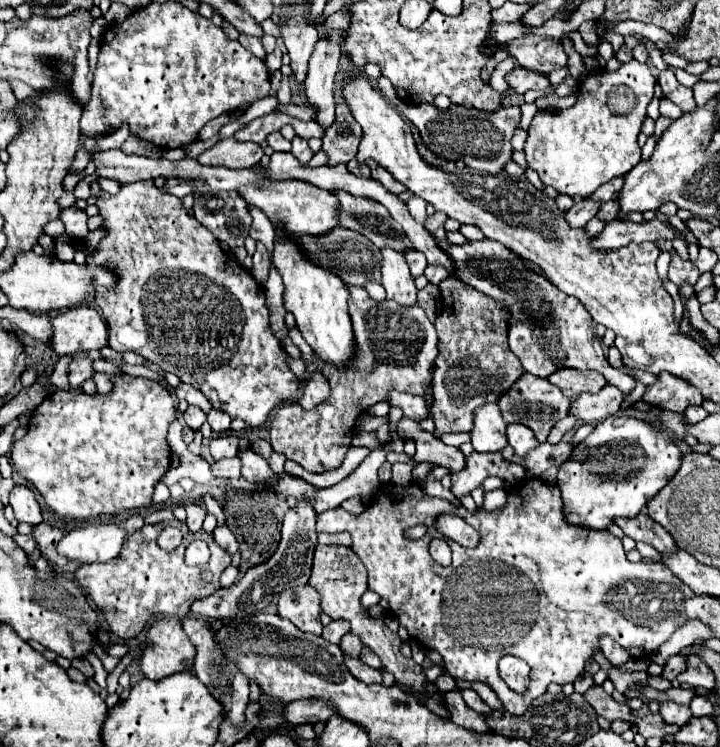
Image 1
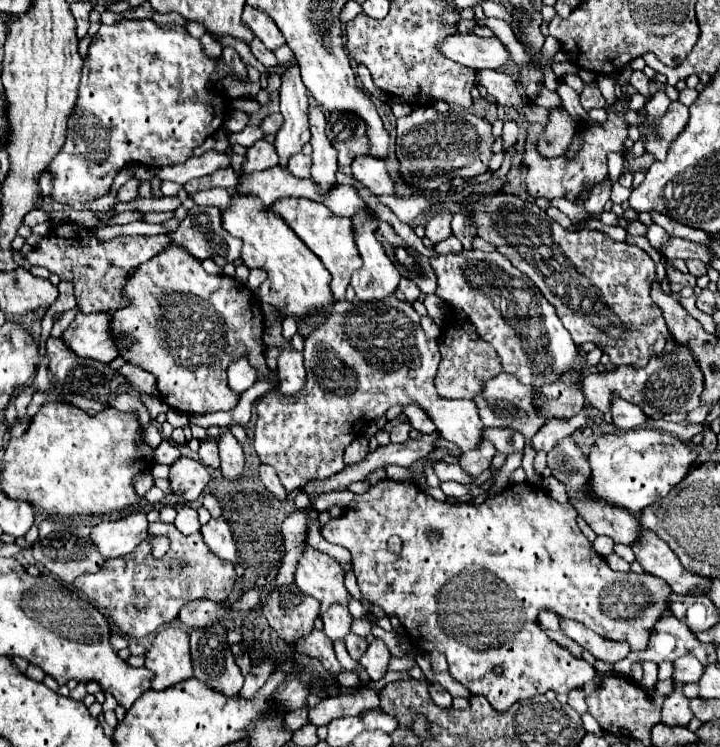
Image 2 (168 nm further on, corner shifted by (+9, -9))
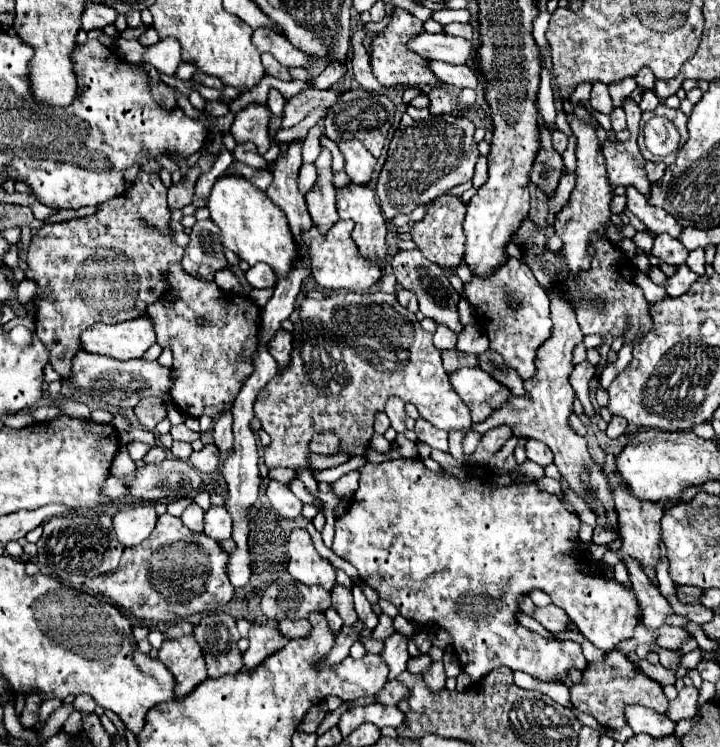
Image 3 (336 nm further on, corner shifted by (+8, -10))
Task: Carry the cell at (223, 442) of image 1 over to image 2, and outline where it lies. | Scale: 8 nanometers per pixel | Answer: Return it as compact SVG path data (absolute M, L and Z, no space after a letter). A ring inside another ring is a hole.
M213 439L201 441L201 447L199 447L199 461L201 461L205 467L213 467L213 469L219 467L217 441L213 441Z

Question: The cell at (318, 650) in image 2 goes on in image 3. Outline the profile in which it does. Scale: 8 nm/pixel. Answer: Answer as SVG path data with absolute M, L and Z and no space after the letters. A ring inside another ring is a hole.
M284 620L284 622L278 622L278 628L288 640L294 640L294 638L306 638L312 626L308 620Z

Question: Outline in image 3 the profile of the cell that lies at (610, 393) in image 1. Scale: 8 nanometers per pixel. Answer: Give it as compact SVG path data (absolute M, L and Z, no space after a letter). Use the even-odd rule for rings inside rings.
M534 438L526 440L526 456L528 456L528 460L532 460L540 466L548 466L552 462L550 448L546 444L542 444L540 440L534 440Z

